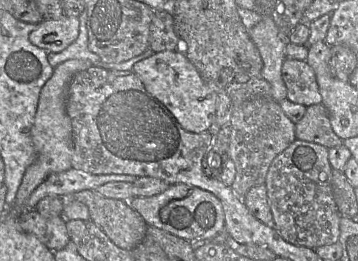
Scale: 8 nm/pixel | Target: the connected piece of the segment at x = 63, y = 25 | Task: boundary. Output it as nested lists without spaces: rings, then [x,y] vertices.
[[[62,16],[43,20],[29,34],[30,42],[48,53],[59,53],[73,43],[79,35],[79,18]]]

